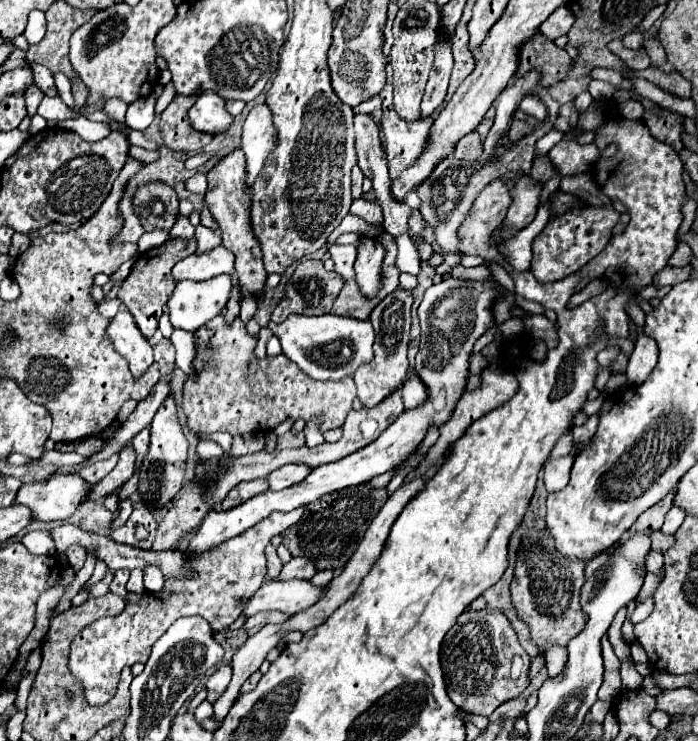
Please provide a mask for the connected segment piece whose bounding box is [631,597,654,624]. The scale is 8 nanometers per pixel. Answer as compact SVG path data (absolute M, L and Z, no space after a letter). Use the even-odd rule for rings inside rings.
M649 597L644 602L637 605L631 616L631 622L633 624L636 624L646 619L646 617L648 617L648 615L650 615L650 613L652 612L653 606L653 597Z

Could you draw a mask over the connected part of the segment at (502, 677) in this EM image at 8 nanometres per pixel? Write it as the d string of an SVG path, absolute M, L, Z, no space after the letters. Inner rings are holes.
M494 609L464 611L442 643L442 669L452 703L466 713L490 717L504 701L516 699L530 685L530 655L519 644L507 617Z

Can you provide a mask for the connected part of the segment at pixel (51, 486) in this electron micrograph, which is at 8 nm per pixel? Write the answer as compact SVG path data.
M52 475L50 479L24 483L16 493L16 503L32 511L34 521L56 521L70 517L90 491L78 475Z

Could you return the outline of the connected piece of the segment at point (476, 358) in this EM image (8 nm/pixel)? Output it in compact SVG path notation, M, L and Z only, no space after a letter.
M474 353L470 359L470 373L480 375L480 371L484 371L486 367L488 367L488 359L482 353Z

